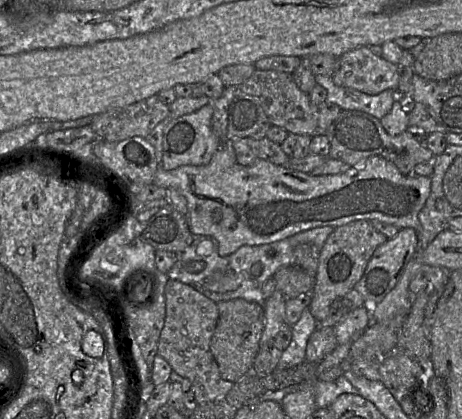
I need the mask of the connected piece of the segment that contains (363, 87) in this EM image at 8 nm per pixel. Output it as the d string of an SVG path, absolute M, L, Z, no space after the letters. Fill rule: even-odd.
M369 47L344 53L339 57L339 62L339 69L331 77L336 85L370 95L390 89L396 91L398 96L397 65L375 55Z

